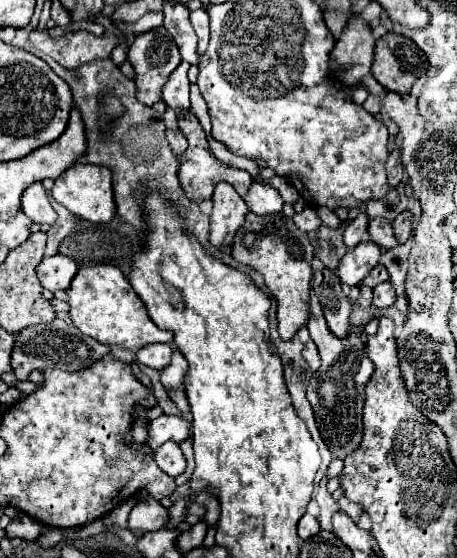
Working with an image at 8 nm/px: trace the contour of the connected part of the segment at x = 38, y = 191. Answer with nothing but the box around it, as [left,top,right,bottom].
[21,182,57,224]

